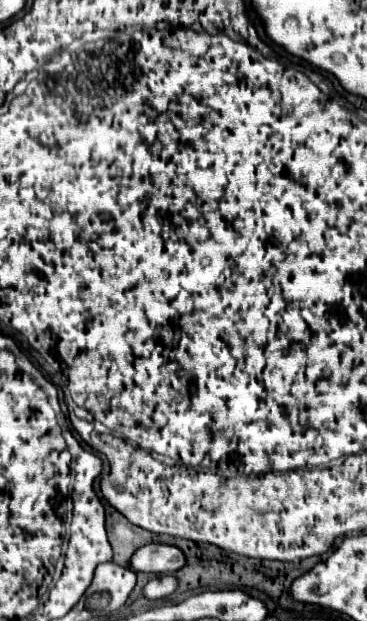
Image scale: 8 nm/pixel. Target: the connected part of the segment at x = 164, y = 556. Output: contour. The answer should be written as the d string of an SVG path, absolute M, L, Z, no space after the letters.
M150 543L134 551L128 561L128 569L134 573L174 573L186 563L184 553L178 547Z

